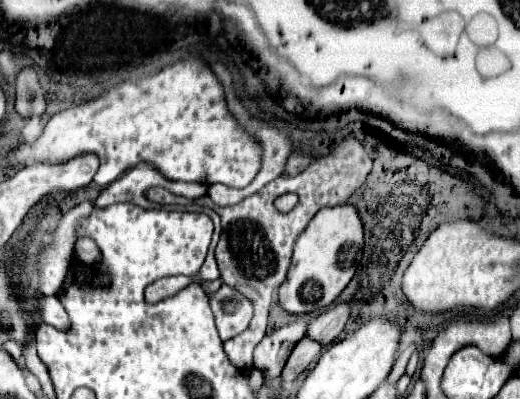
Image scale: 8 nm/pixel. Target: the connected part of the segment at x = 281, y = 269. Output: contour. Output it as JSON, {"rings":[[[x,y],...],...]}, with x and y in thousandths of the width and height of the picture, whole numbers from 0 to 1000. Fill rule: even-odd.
{"rings":[[[667,341],[640,371],[637,386],[610,396],[583,431],[567,441],[540,436],[494,486],[471,496],[463,511],[425,521],[406,511],[398,491],[379,501],[379,511],[410,521],[425,541],[429,581],[425,581],[425,607],[413,622],[413,647],[417,647],[429,707],[440,712],[444,722],[456,722],[490,767],[490,792],[479,822],[463,842],[452,842],[429,862],[433,887],[448,907],[448,917],[463,927],[487,922],[487,877],[510,842],[517,772],[525,762],[525,727],[540,717],[548,702],[571,591],[587,576],[587,566],[613,531],[613,521],[667,506],[671,491],[698,461],[710,426],[713,426],[713,396],[706,391],[698,361],[687,346]],[[552,481],[567,481],[575,491],[575,511],[560,531],[540,536],[525,516],[525,501]]]}

